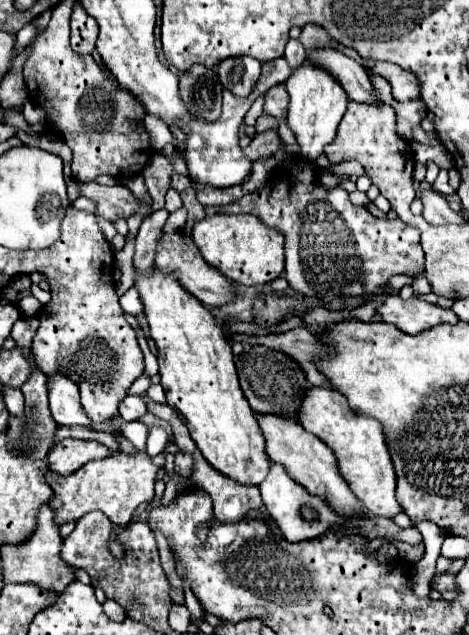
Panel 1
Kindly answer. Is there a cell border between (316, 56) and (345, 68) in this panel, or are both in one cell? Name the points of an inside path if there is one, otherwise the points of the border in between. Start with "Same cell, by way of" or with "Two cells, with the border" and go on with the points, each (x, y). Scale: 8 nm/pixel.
Same cell, by way of (331, 60)

